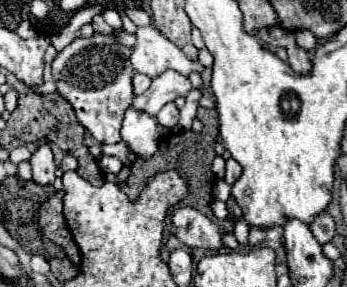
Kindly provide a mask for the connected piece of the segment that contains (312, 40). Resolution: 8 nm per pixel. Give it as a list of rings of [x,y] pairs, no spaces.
[[[298,29],[298,31],[294,31],[294,35],[296,35],[296,43],[306,51],[312,51],[316,47],[316,43],[318,43],[316,37],[306,29]]]

